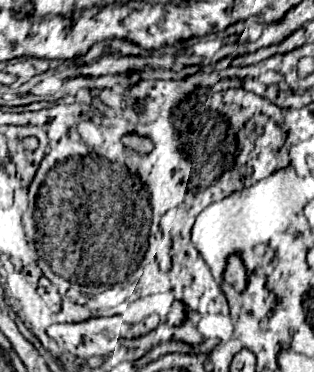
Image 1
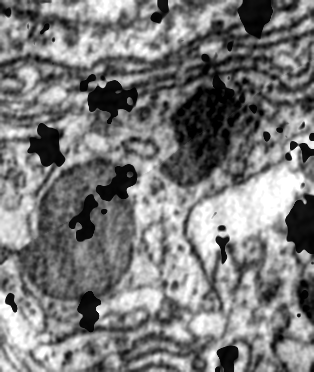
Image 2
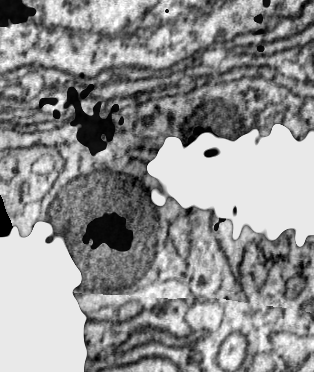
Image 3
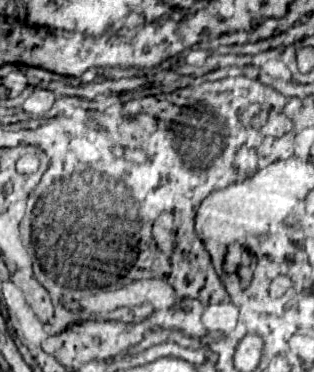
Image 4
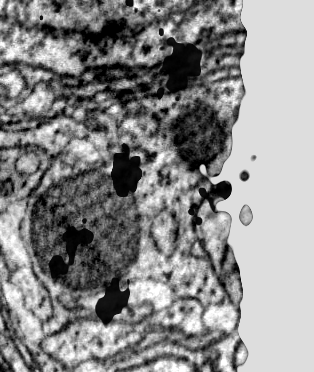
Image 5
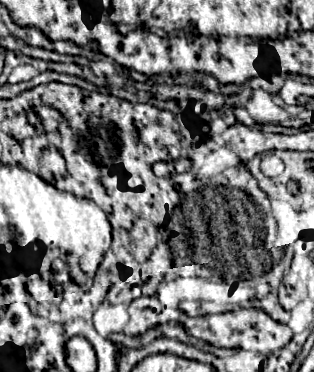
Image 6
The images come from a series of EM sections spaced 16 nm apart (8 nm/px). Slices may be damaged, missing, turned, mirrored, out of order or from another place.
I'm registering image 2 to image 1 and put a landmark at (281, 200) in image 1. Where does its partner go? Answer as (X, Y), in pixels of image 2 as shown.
(271, 196)

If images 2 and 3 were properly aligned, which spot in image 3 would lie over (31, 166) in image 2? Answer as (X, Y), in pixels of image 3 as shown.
(35, 174)

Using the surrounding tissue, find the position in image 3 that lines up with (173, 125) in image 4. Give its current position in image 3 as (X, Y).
(188, 126)

